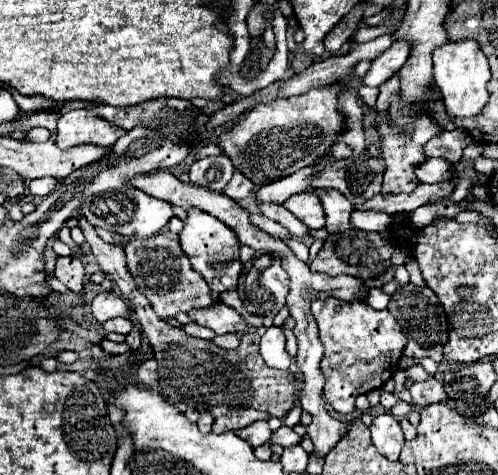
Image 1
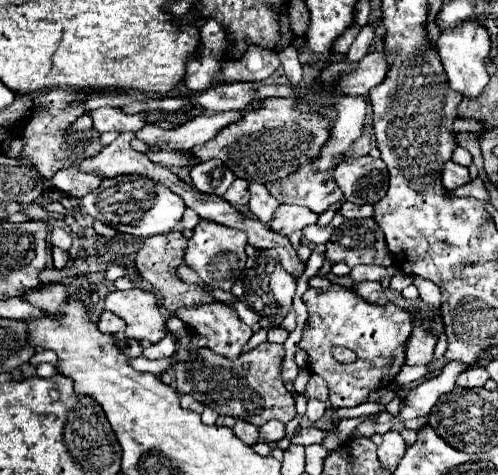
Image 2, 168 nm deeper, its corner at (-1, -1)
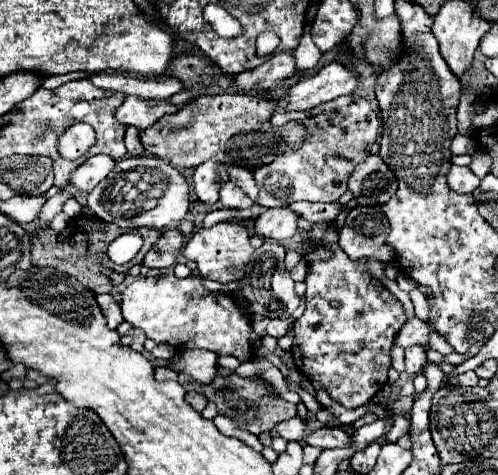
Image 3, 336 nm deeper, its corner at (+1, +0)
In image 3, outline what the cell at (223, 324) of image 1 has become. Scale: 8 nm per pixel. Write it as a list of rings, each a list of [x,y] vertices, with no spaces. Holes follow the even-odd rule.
[[[175,275],[159,279],[137,277],[121,293],[121,311],[123,319],[131,323],[131,327],[143,329],[155,343],[169,343],[177,349],[209,349],[217,355],[233,355],[239,361],[251,359],[251,321],[229,295],[207,291],[201,285],[201,279],[193,275],[187,279],[179,279]]]

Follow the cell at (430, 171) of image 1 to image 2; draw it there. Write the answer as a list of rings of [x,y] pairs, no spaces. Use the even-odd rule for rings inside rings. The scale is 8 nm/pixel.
[[[451,160],[443,166],[443,186],[447,190],[455,190],[455,188],[469,184],[469,182],[471,182],[471,176],[469,176],[469,170],[465,166],[459,166]]]

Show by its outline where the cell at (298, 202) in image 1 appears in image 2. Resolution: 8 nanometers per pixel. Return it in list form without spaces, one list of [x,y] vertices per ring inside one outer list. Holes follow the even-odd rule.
[[[281,204],[273,216],[273,220],[269,222],[269,228],[281,236],[291,236],[295,230],[303,230],[309,224],[317,222],[317,214],[303,208],[303,206],[285,206]]]

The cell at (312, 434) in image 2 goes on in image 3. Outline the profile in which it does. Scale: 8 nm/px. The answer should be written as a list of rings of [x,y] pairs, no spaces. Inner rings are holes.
[[[321,427],[321,429],[311,431],[303,441],[313,447],[333,449],[333,447],[349,445],[349,435],[341,427]]]

